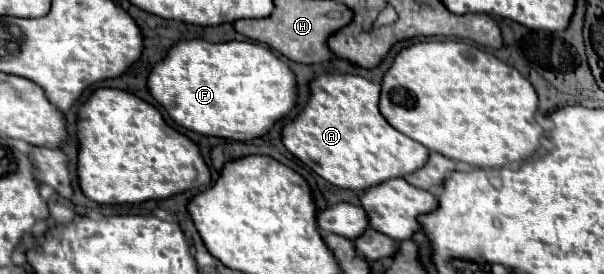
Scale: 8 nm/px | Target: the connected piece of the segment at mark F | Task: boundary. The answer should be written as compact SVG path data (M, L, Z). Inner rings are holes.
M179 41L151 71L149 91L177 125L231 141L267 135L297 105L295 73L267 45L251 41Z

